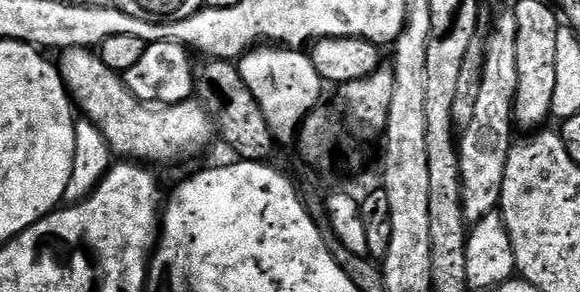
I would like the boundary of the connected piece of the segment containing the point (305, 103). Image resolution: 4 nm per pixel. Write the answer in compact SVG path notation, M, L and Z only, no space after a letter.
M256 46L239 57L237 67L241 78L245 78L245 86L249 86L257 106L261 106L276 141L280 145L287 144L290 140L292 143L299 135L299 129L303 126L303 119L314 108L320 107L319 95L322 94L323 88L325 89L325 82L317 74L317 66L313 66L310 55L306 51L286 46Z

